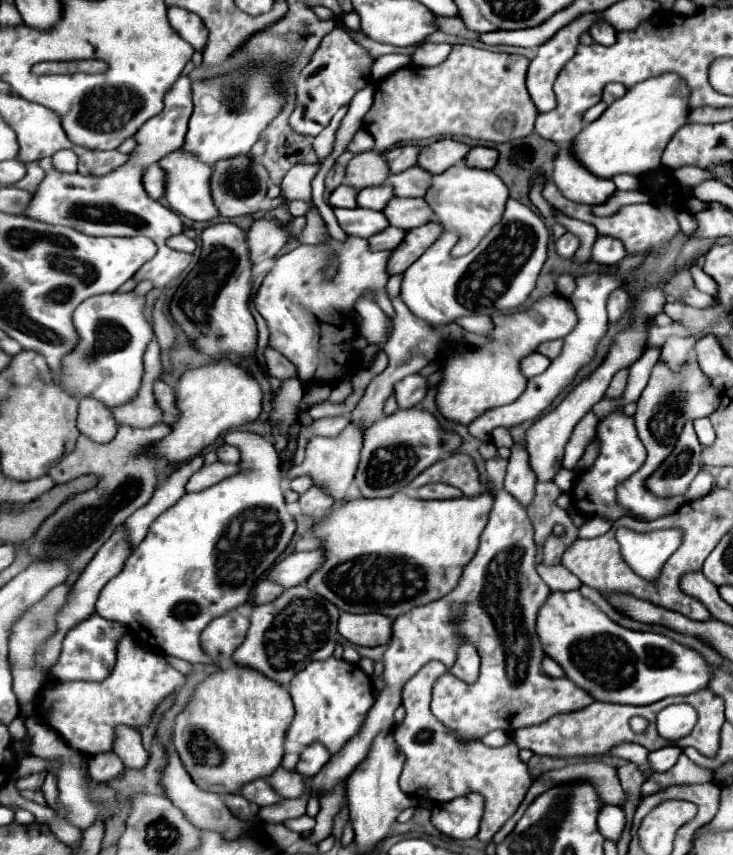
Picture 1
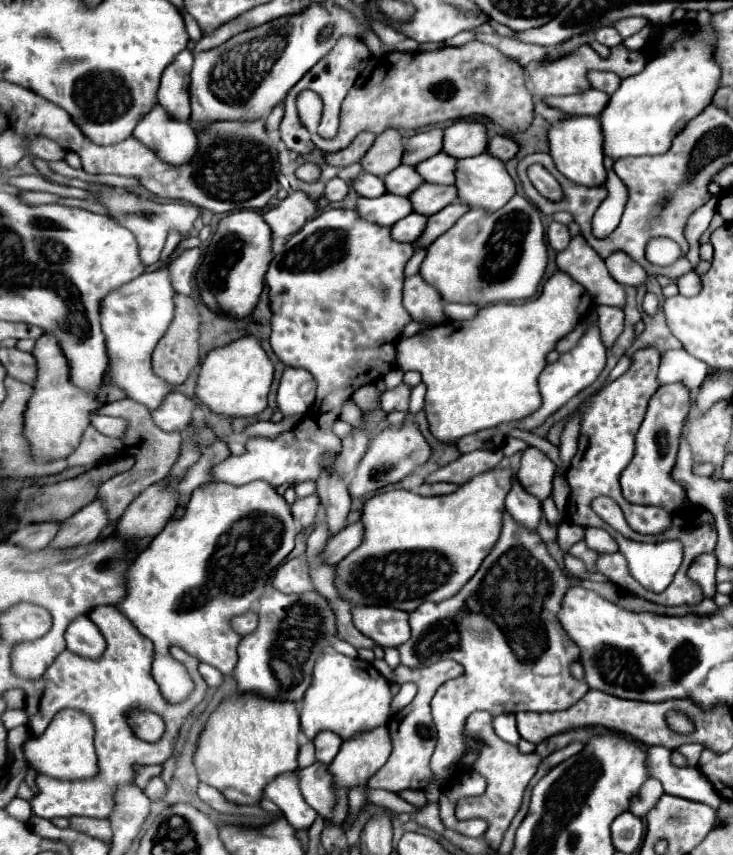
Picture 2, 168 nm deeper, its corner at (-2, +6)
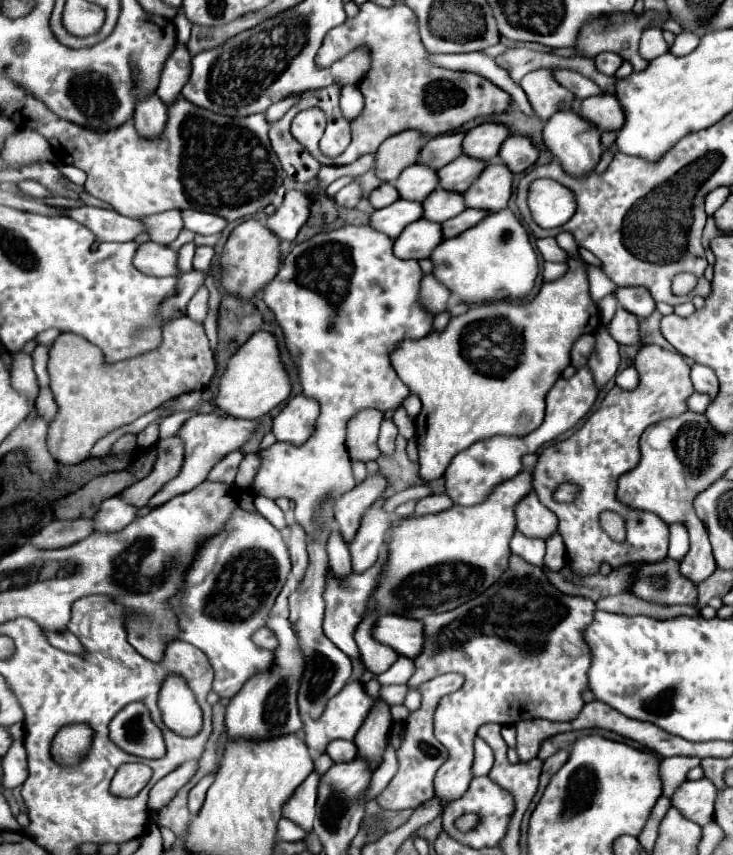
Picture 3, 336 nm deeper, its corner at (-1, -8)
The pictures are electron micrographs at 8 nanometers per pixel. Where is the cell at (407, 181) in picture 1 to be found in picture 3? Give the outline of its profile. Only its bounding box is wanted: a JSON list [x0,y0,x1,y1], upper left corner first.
[437,155,485,193]

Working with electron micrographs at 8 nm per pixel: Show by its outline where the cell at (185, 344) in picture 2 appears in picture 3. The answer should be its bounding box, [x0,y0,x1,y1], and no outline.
[47,317,215,465]

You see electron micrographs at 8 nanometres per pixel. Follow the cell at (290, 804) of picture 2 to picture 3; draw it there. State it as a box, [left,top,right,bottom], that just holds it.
[281,773,319,831]

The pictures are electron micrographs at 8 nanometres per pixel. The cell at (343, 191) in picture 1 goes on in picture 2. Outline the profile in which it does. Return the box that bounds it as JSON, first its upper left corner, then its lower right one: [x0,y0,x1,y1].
[352,173,386,197]

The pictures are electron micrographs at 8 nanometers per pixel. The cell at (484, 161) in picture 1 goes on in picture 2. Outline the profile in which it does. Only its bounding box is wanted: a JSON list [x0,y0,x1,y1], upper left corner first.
[488,135,518,161]

